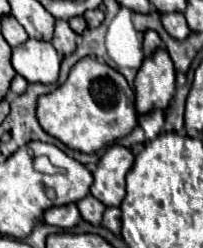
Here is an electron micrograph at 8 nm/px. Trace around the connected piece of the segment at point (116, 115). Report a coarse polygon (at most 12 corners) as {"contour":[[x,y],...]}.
{"contour":[[95,57],[37,103],[45,133],[81,153],[137,125],[125,77]]}

